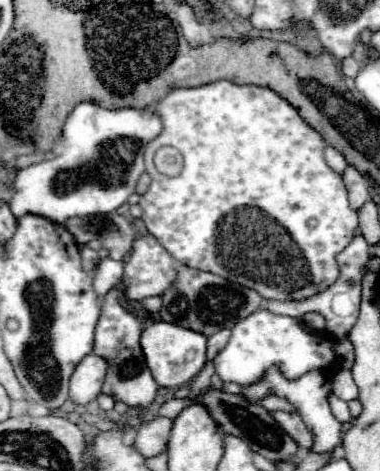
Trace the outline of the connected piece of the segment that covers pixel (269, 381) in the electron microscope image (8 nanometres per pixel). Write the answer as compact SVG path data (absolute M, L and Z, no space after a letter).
M269 367L265 371L265 375L261 375L261 379L257 383L251 383L249 387L241 387L237 383L225 383L225 391L227 393L235 393L235 395L243 395L249 401L263 401L269 395L287 399L295 411L301 415L303 423L313 431L315 435L315 443L313 443L313 451L323 453L323 451L331 451L337 445L341 445L341 423L333 417L331 407L329 407L329 395L333 389L333 381L323 373L323 371L309 371L297 379L285 379L285 375L281 375L279 367Z

